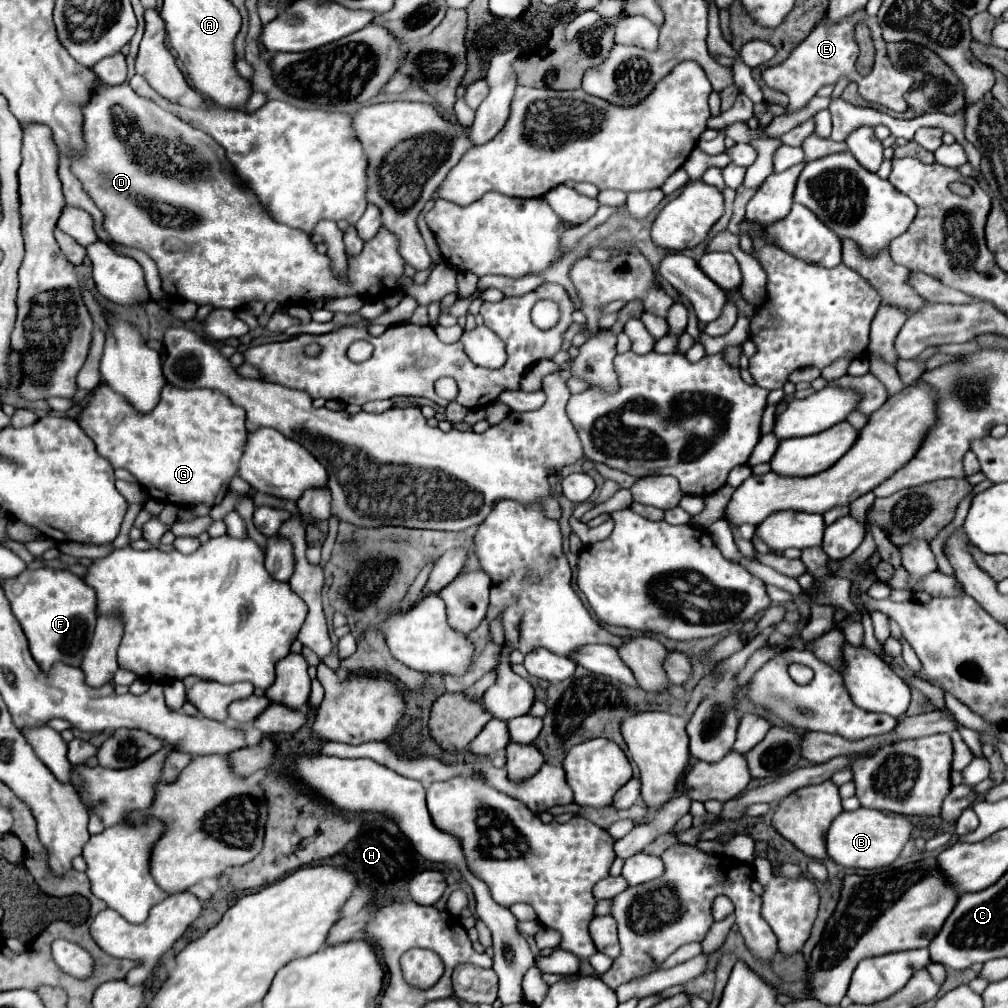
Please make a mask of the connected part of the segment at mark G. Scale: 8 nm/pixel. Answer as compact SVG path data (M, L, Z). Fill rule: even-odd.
M170 384L164 386L158 406L148 414L138 414L120 394L110 386L96 388L86 410L78 418L84 432L96 442L96 450L104 456L112 468L126 468L138 478L150 498L174 506L214 506L220 488L230 486L230 480L238 474L238 462L248 438L244 428L244 410L234 406L222 392L216 390L180 390Z

